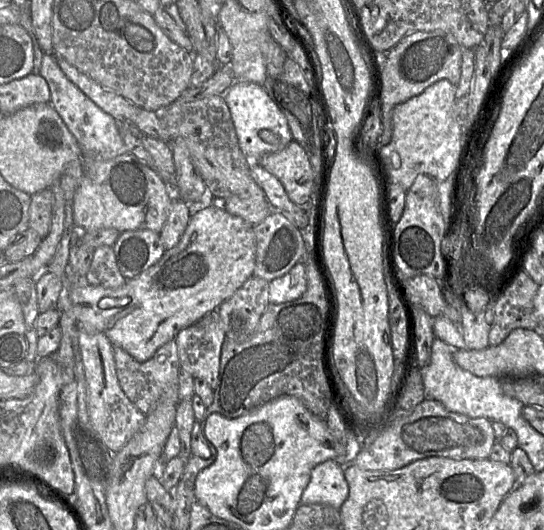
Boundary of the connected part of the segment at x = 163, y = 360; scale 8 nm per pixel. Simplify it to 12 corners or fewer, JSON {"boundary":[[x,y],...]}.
{"boundary":[[175,340],[145,362],[113,346],[119,384],[145,415],[179,399]]}

